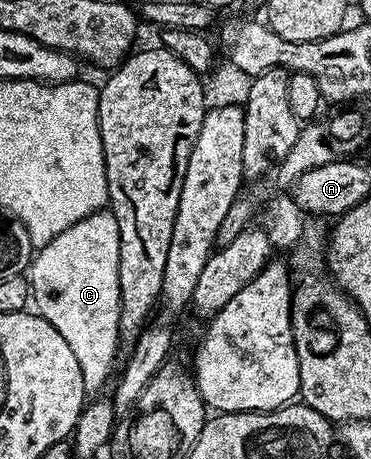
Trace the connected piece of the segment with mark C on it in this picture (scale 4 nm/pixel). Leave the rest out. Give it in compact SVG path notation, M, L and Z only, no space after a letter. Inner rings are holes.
M100 210L73 222L73 226L61 230L34 253L30 272L29 296L34 311L69 342L69 350L73 350L77 366L81 366L84 393L102 393L99 391L106 386L107 379L109 384L116 371L115 354L121 349L117 218L110 210Z

